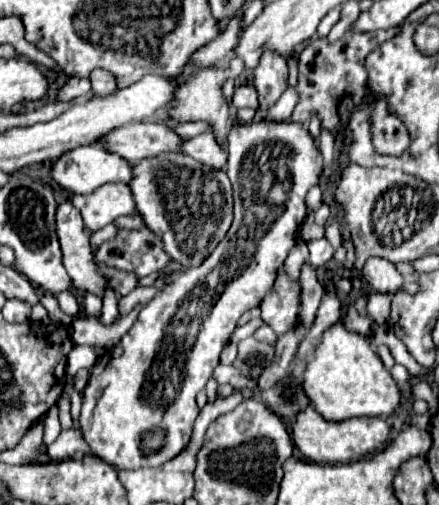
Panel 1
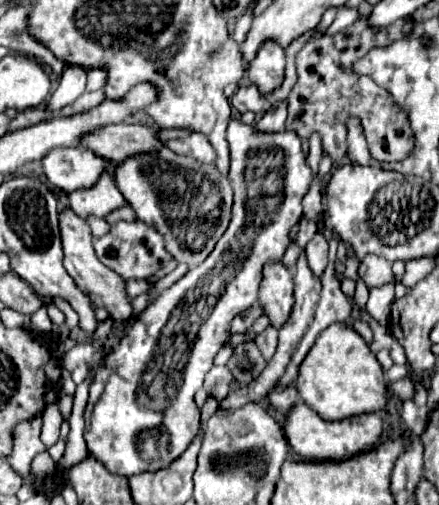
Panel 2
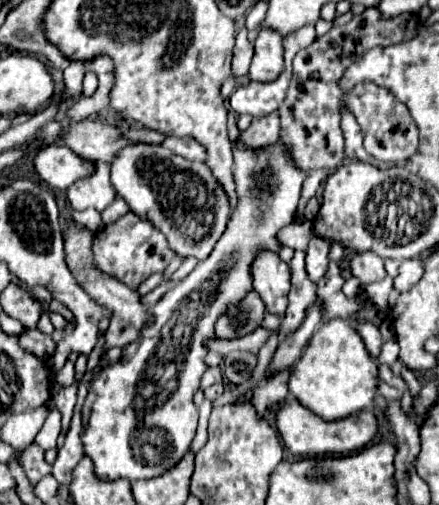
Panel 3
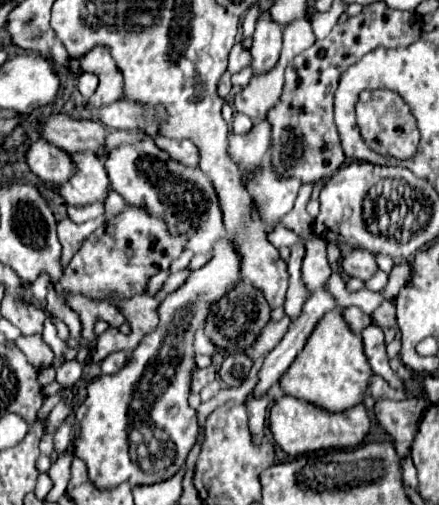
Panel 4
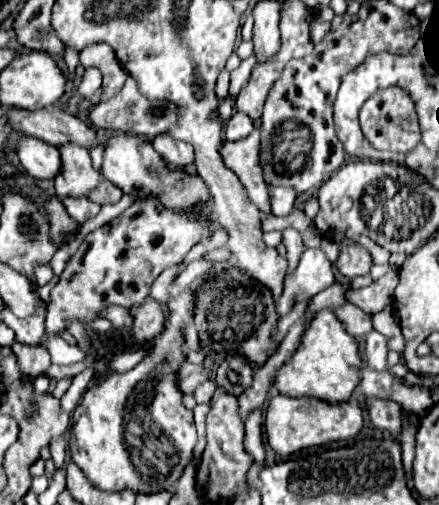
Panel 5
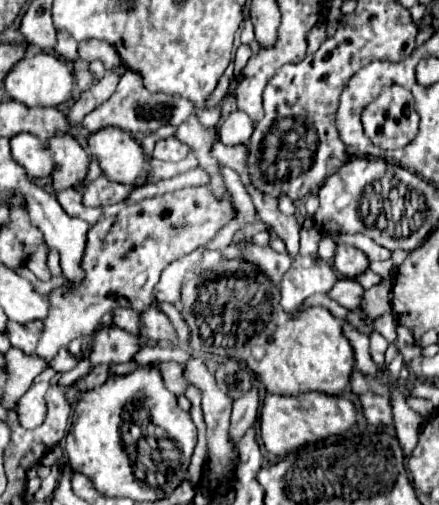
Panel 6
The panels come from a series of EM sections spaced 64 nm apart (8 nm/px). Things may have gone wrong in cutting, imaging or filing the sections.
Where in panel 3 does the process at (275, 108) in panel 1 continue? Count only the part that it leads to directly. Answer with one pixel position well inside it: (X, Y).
(263, 134)

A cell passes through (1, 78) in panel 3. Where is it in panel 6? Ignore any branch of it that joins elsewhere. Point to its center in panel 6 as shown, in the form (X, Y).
(43, 81)

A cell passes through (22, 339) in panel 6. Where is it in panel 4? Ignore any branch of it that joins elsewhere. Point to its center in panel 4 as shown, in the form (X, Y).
(29, 320)

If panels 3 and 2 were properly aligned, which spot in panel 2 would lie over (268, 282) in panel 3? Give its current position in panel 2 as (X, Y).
(268, 282)

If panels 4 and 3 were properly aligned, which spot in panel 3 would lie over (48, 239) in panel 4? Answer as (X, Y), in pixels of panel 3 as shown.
(48, 239)

